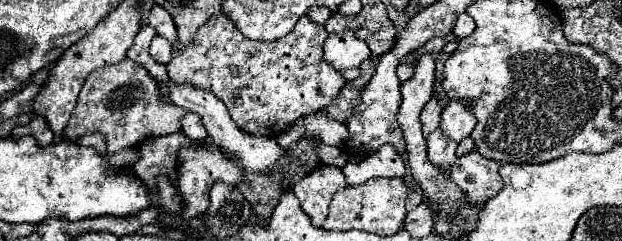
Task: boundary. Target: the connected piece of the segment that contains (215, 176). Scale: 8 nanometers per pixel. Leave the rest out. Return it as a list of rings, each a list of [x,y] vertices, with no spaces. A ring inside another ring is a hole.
[[[207,138],[205,144],[201,144],[201,146],[181,148],[177,152],[177,188],[185,202],[183,218],[195,218],[209,208],[209,190],[215,180],[225,180],[229,184],[237,184],[243,180],[243,174],[237,164],[233,164],[231,160],[225,160],[225,156],[221,156],[221,152],[217,152],[217,146],[213,144],[211,138]]]

